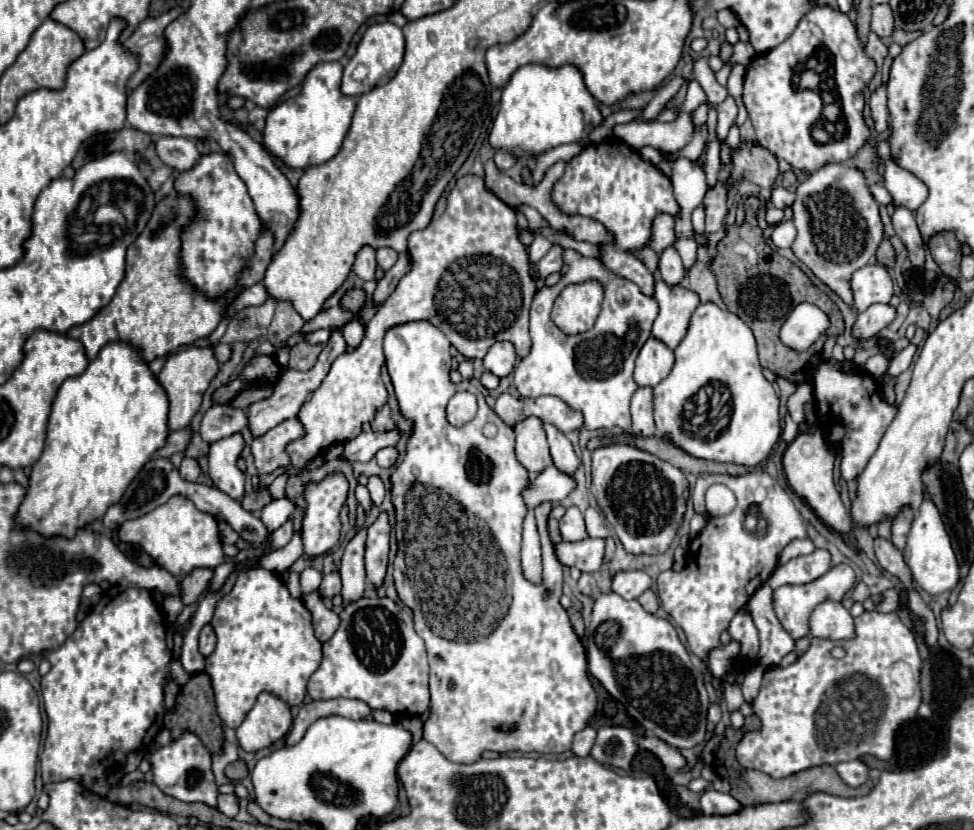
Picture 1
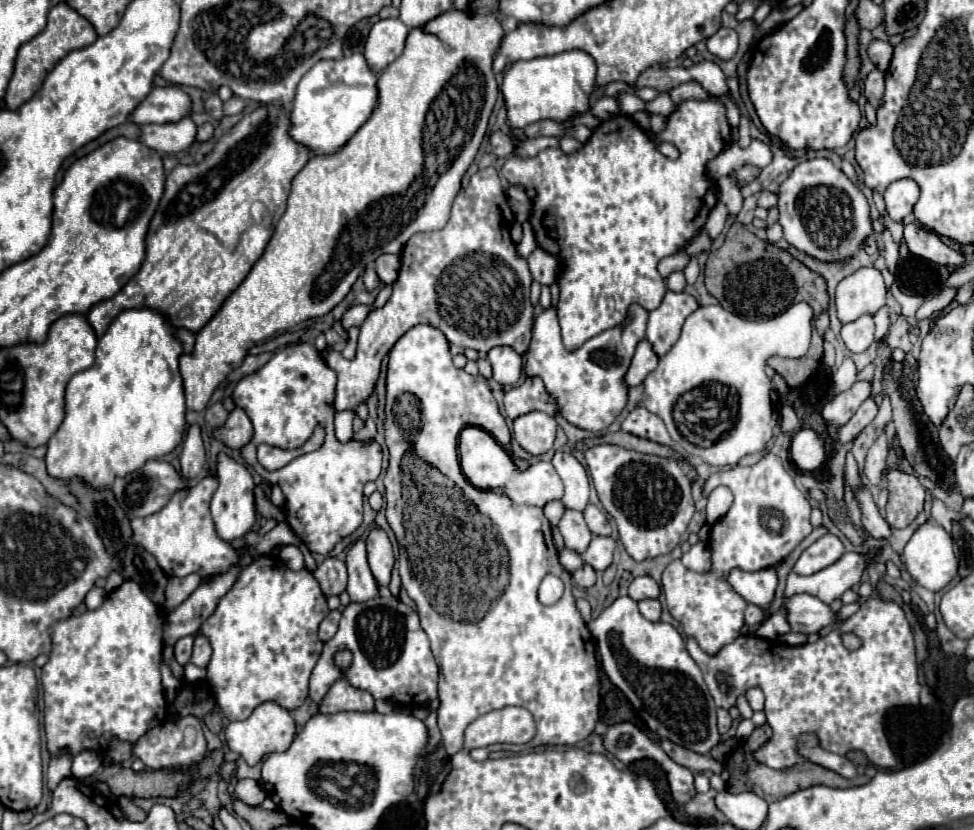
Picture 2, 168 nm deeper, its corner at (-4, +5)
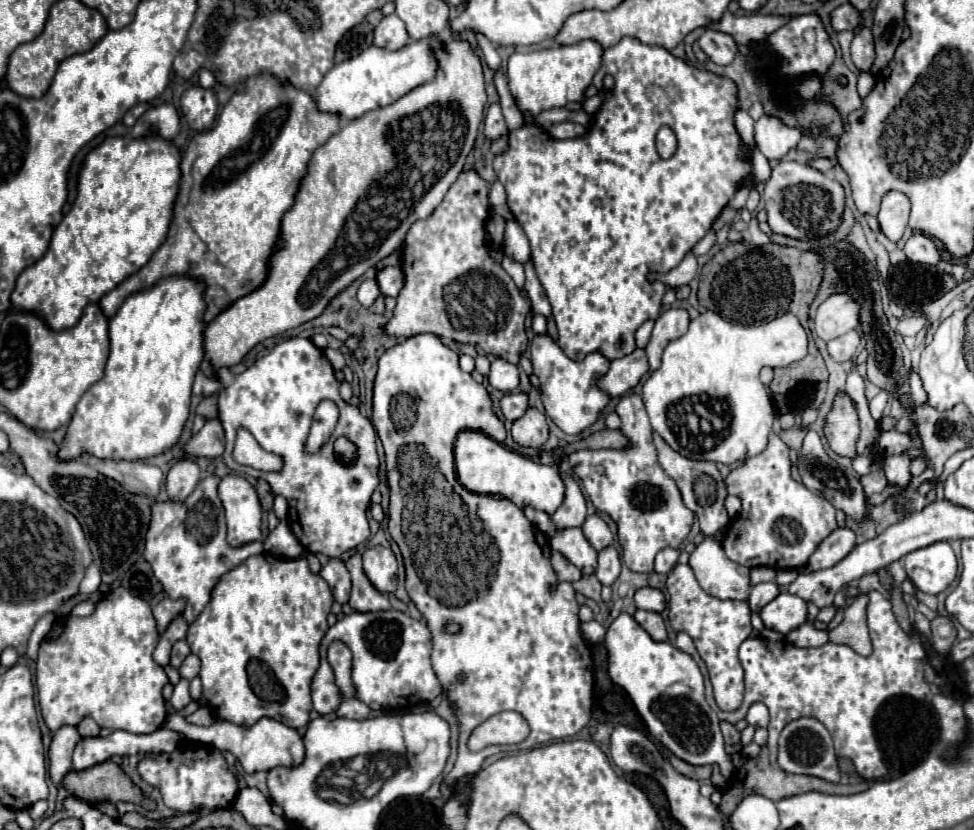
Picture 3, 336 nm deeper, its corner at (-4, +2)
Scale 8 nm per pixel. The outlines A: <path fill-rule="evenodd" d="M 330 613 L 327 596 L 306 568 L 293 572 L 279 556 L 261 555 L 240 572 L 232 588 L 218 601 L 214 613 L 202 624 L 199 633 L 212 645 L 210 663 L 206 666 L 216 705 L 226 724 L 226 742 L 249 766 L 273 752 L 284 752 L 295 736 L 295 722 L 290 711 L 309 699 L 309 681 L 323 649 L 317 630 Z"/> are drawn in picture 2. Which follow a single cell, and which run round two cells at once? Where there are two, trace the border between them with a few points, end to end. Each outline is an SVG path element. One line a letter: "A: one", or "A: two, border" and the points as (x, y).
A: two, border (289, 711), (279, 703), (268, 700), (260, 703), (244, 719), (226, 722)

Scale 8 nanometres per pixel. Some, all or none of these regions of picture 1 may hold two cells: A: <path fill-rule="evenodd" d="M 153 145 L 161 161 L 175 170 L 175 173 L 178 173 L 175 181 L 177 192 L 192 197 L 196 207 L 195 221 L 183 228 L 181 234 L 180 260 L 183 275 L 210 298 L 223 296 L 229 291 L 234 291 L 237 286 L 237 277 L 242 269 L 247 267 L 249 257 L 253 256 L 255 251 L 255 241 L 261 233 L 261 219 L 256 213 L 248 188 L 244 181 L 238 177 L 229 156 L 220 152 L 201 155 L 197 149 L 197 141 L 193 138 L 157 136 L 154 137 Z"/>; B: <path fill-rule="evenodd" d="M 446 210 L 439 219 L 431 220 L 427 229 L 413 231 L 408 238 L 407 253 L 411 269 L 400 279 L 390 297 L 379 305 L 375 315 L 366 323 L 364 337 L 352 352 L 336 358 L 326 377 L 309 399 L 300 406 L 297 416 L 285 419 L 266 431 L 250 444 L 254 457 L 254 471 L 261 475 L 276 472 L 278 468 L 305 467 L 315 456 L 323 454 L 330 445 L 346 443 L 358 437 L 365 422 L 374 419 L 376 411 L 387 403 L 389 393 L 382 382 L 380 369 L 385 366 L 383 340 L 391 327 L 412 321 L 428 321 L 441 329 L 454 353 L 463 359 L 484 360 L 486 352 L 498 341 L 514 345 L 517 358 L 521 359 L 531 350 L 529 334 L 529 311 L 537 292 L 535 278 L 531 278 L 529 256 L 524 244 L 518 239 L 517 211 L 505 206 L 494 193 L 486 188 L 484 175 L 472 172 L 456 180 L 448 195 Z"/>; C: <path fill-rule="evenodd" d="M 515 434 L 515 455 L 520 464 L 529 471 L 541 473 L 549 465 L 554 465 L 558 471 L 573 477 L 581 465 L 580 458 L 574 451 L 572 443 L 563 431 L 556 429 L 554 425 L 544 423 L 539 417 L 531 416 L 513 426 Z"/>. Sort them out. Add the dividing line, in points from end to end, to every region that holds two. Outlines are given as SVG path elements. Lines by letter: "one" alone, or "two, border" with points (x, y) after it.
A: two, border (201, 155), (190, 168), (178, 173)
B: two, border (297, 415), (305, 433), (300, 438), (293, 440), (285, 449), (290, 466)
C: two, border (544, 423), (544, 432), (553, 464)

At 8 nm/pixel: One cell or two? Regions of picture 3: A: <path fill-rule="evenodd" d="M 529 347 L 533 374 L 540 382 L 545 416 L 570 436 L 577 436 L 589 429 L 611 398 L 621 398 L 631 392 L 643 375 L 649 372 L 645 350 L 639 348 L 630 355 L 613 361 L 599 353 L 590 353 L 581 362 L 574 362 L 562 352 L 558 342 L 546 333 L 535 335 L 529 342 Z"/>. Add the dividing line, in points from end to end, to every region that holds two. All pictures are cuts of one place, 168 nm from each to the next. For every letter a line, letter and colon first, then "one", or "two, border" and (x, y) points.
A: two, border (610, 361), (605, 371), (597, 379), (596, 385), (611, 397)

